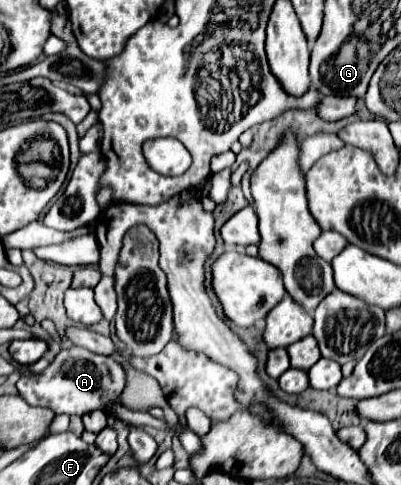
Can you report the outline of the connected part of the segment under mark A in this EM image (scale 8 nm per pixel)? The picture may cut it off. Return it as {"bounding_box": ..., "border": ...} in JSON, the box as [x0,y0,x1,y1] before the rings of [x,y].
{"bounding_box":[17,347,125,415],"border":[[[71,347],[63,349],[51,365],[35,377],[21,377],[17,381],[19,395],[29,403],[37,407],[49,407],[55,413],[67,413],[67,415],[83,415],[93,409],[103,409],[105,401],[115,403],[119,399],[119,393],[125,387],[125,371],[113,357],[95,355],[83,347]]]}

